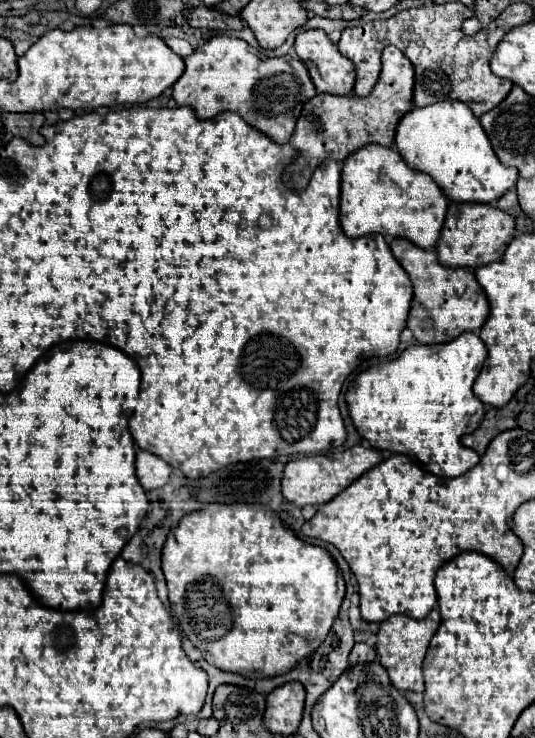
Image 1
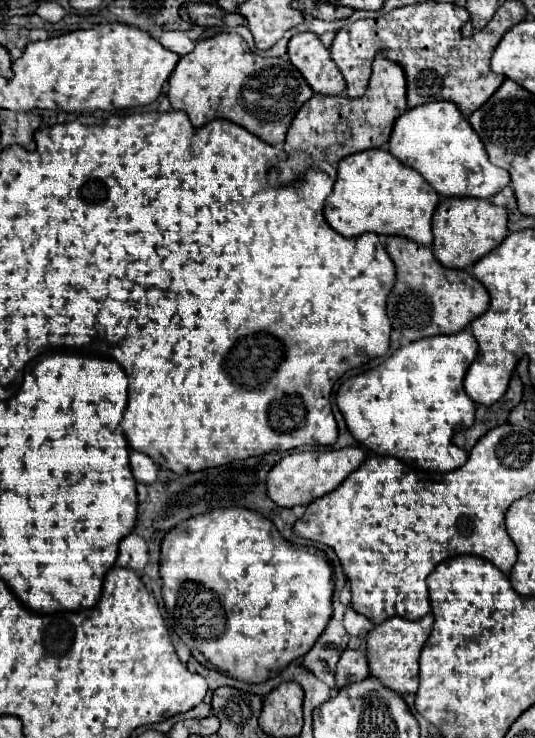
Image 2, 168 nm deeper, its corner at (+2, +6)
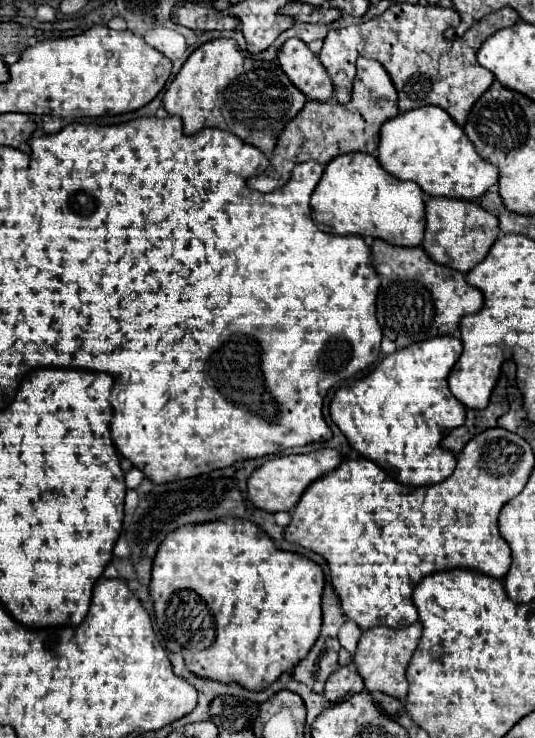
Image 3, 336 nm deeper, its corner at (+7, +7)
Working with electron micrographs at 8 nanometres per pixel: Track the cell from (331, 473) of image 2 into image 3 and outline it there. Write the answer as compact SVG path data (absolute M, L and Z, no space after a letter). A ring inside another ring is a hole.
M318 449L314 453L306 455L284 455L284 457L274 457L268 459L262 467L258 467L250 477L248 477L248 499L252 501L254 507L276 513L276 511L292 511L302 497L304 489L324 473L334 471L340 465L342 457L334 449Z

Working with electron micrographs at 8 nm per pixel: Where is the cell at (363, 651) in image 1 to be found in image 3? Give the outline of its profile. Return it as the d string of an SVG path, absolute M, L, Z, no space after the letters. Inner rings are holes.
M342 667L340 671L332 673L326 681L326 689L324 689L324 697L330 703L340 703L342 699L348 699L354 693L364 691L364 681L362 677L352 671L350 667Z

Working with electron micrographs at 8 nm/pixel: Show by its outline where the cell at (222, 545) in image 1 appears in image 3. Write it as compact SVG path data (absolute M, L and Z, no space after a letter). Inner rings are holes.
M220 519L220 521L210 521L210 523L200 523L200 525L184 525L184 527L178 527L178 531L172 531L162 541L162 545L154 557L152 581L150 581L154 617L156 617L160 635L166 641L166 649L172 653L180 653L188 671L194 673L196 677L212 679L212 681L220 681L220 683L238 683L238 685L246 687L248 691L262 691L262 689L270 687L282 673L296 667L308 655L310 647L314 645L314 641L320 635L322 589L324 589L324 573L322 573L320 565L316 565L314 561L310 561L302 555L276 549L272 539L266 537L264 531L260 531L250 521L240 521L240 519Z

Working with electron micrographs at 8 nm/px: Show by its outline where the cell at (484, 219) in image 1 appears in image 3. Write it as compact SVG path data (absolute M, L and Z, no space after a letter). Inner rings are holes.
M430 197L426 201L426 233L422 247L430 255L430 259L440 265L452 267L460 273L468 273L486 257L498 233L498 219L474 201L446 197Z

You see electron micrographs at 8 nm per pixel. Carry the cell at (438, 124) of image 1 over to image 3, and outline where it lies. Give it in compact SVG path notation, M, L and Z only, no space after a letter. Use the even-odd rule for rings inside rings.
M434 105L404 111L382 125L378 163L402 181L414 181L426 195L474 201L498 183L498 167L486 163L470 145L462 127L450 115Z

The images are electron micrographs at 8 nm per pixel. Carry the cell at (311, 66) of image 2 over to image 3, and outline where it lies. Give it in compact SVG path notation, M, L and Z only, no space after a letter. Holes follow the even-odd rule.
M288 39L278 51L278 61L282 71L310 101L328 101L332 97L332 81L306 43Z

